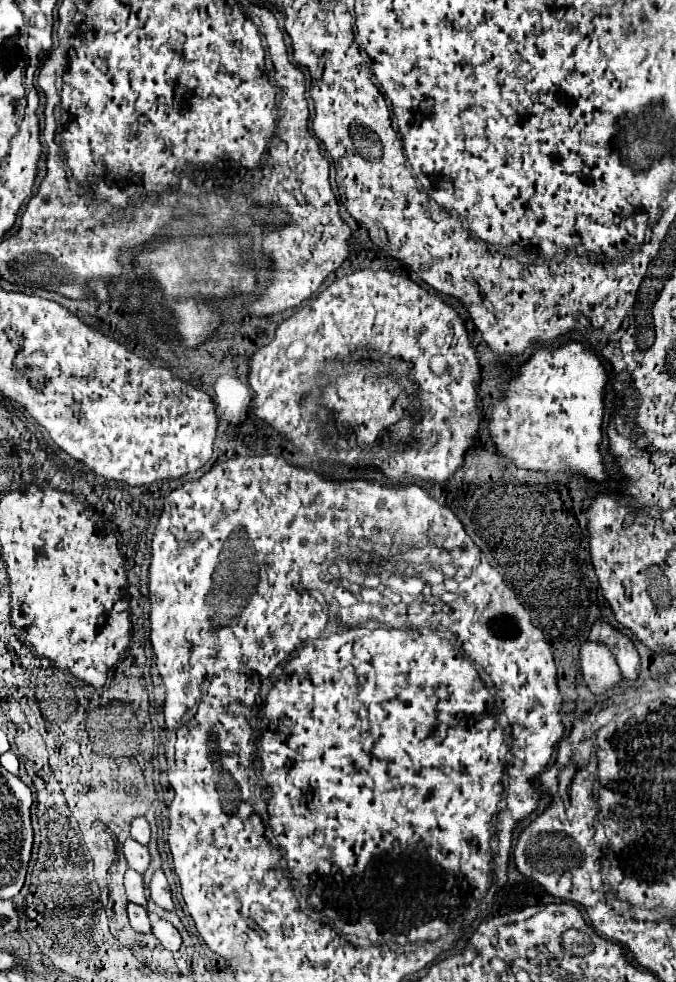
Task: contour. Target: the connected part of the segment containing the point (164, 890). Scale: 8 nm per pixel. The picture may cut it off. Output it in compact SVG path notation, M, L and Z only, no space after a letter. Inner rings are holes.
M158 870L152 878L152 884L150 884L150 896L152 900L164 908L164 910L172 910L174 908L174 902L172 902L172 894L170 894L170 884L164 876L162 870Z

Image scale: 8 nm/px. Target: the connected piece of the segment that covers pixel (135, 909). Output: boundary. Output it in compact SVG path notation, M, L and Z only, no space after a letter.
M128 904L128 918L130 918L130 924L136 932L150 932L152 926L150 926L150 920L148 920L148 912L144 906L138 906L138 904Z

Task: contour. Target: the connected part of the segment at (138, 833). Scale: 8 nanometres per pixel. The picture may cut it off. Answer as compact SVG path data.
M136 818L132 820L132 838L140 844L150 842L150 824L146 818Z

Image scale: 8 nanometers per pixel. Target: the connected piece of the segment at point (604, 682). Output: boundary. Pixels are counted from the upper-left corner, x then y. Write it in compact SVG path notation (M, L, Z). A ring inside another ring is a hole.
M582 642L580 648L580 672L588 690L594 696L600 696L618 686L622 680L616 658L608 650L608 646L600 642Z

